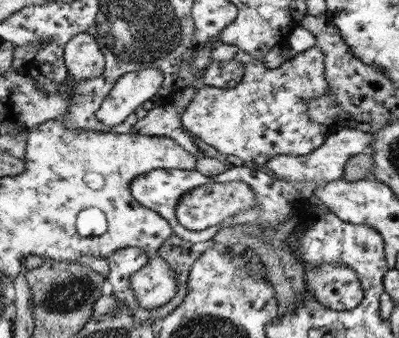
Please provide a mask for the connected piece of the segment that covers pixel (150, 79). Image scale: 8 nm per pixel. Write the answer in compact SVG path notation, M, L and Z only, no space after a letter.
M153 68L125 73L97 109L96 117L100 127L121 124L160 89L163 79L163 73Z

